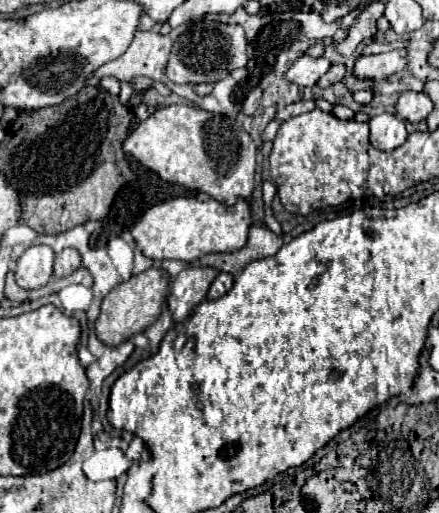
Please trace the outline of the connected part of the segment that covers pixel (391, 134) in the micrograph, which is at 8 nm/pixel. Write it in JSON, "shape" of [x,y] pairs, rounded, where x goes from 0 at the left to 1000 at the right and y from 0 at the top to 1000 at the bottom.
{"shape":[[[875,218],[866,226],[852,226],[838,242],[843,242],[843,277],[861,292],[888,296],[925,277],[925,265],[929,265],[925,246],[897,222]]]}

